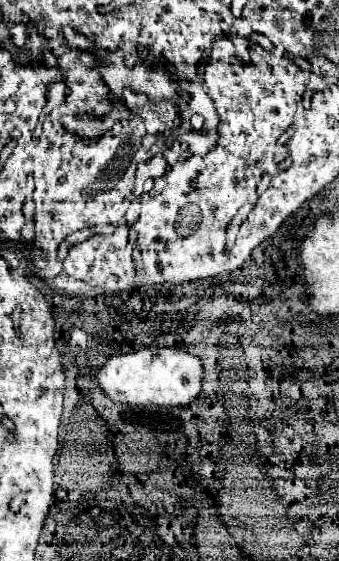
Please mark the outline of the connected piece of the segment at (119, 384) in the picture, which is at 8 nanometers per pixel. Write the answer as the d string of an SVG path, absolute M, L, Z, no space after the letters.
M146 347L134 353L114 355L96 373L96 381L104 393L116 403L128 405L160 405L160 407L186 407L202 393L204 367L200 357L174 349L174 347Z

